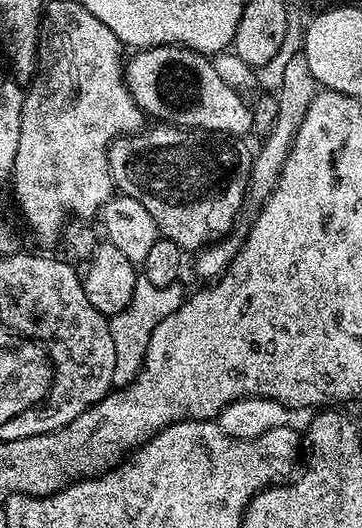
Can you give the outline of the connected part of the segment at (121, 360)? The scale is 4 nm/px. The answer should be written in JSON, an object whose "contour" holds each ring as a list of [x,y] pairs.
{"contour":[[[139,277],[135,280],[135,292],[133,301],[119,315],[110,316],[111,336],[113,337],[113,349],[115,350],[115,368],[113,369],[112,388],[128,387],[137,377],[139,370],[143,368],[143,358],[147,352],[149,339],[154,329],[165,317],[169,317],[178,309],[185,298],[182,286],[158,287],[149,285],[149,281]]]}

